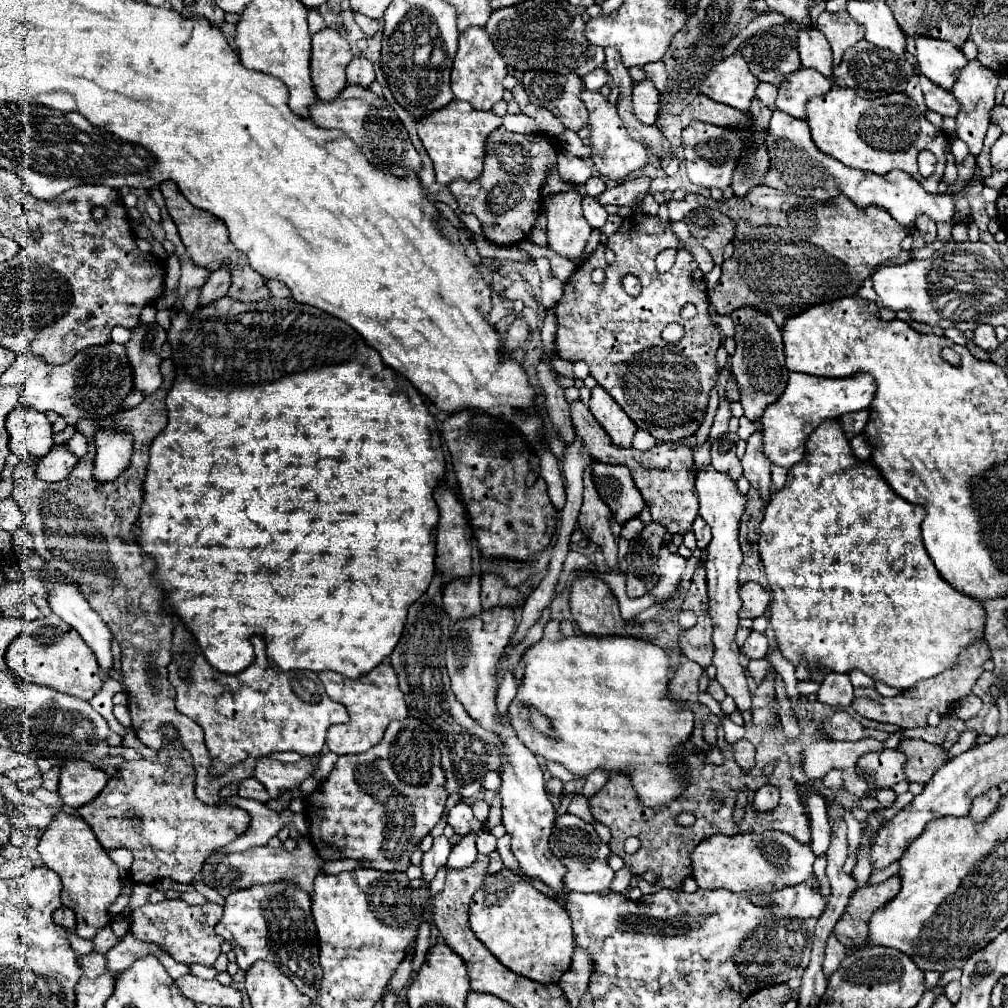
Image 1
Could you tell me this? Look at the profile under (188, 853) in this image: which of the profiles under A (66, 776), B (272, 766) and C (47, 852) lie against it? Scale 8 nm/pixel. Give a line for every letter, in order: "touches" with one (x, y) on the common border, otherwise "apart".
A: touches (96, 796)
B: apart
C: touches (93, 832)

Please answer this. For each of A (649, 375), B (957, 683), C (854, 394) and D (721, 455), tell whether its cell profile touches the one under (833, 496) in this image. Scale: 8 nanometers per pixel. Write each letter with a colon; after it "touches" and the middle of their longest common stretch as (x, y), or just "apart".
A: apart
B: touches (948, 668)
C: touches (808, 438)
D: apart

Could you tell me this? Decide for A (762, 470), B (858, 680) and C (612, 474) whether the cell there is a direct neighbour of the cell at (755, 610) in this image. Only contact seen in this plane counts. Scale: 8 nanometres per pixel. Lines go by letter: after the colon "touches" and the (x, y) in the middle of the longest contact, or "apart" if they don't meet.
A: apart
B: apart
C: apart

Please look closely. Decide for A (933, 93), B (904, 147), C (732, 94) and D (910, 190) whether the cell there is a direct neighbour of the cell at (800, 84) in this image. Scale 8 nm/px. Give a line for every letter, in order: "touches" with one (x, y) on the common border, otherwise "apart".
A: apart
B: touches (815, 95)
C: apart
D: touches (789, 113)

